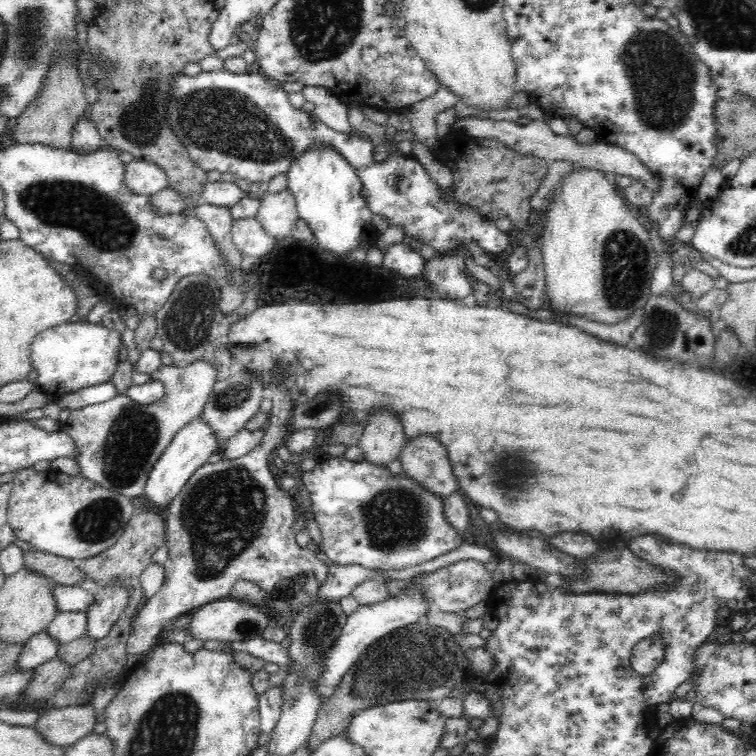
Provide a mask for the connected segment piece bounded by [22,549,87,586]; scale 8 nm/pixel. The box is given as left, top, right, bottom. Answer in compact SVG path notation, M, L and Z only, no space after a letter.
M35 549L23 551L22 556L24 557L24 569L32 569L32 571L48 577L56 584L82 586L87 582L86 575L70 559L42 551L35 551Z

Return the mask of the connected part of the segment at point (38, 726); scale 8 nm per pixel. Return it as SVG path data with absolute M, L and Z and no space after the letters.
M88 704L49 708L43 715L38 716L38 721L32 727L48 743L68 747L92 733L96 723L96 709Z

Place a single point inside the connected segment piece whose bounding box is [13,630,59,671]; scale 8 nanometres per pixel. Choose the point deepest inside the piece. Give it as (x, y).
(38, 649)

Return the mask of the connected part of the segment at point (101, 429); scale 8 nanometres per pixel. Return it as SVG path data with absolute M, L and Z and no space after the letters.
M206 360L192 362L186 368L162 366L156 377L164 384L165 396L149 405L134 403L118 395L110 400L71 411L63 430L76 443L76 462L84 478L103 488L126 496L133 502L145 494L150 470L170 444L173 434L190 424L203 412L214 386L217 369Z

